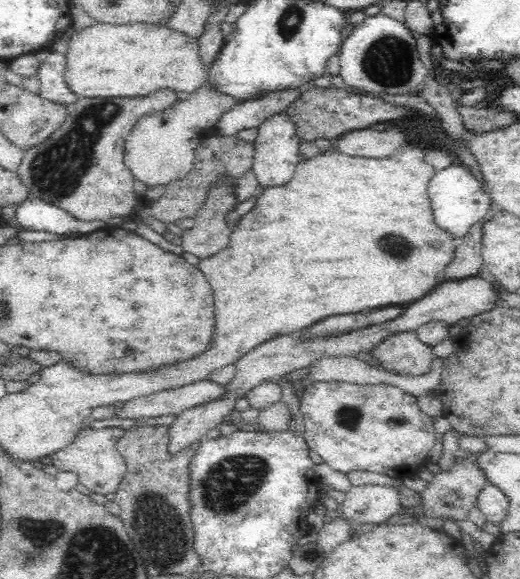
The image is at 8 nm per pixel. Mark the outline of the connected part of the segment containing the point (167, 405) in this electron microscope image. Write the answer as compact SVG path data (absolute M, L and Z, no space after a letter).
M207 379L191 381L185 385L177 385L171 389L155 391L149 395L131 397L127 401L116 403L113 413L108 417L117 419L143 419L143 417L159 417L168 414L180 414L193 407L205 403L209 399L217 399L223 391L223 385Z

